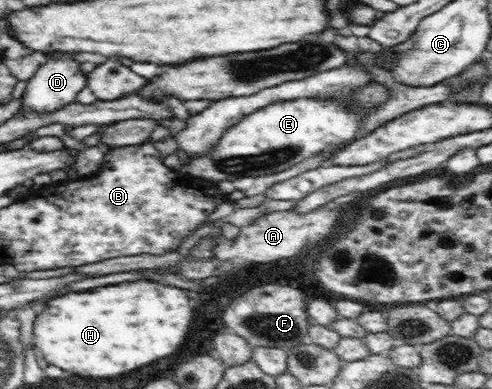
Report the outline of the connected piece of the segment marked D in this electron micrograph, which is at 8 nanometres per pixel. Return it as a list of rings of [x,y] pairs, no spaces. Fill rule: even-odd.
[[[70,56],[47,60],[29,78],[22,94],[22,108],[35,112],[53,112],[75,102],[78,92],[87,86],[88,75]]]

